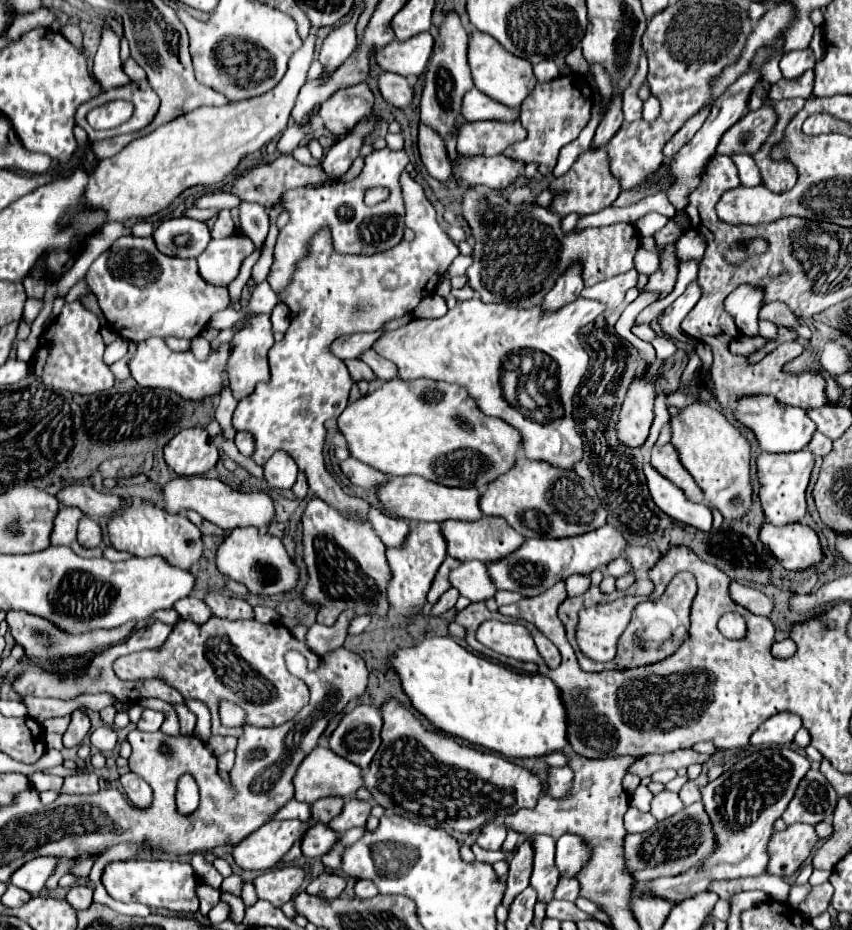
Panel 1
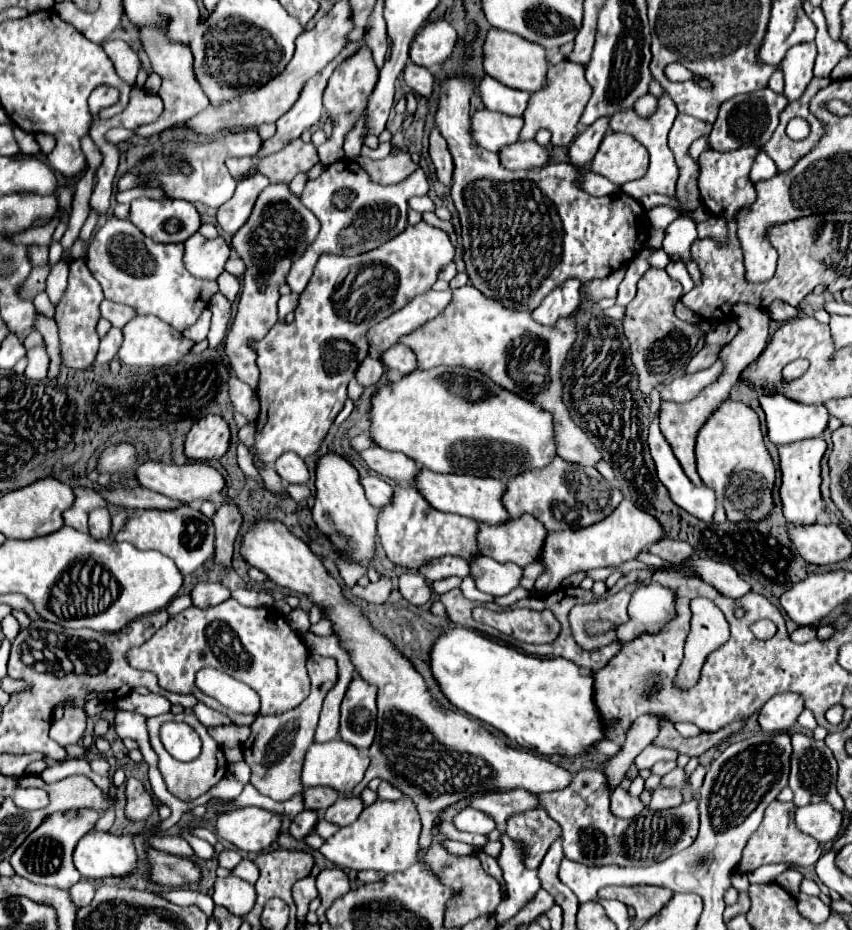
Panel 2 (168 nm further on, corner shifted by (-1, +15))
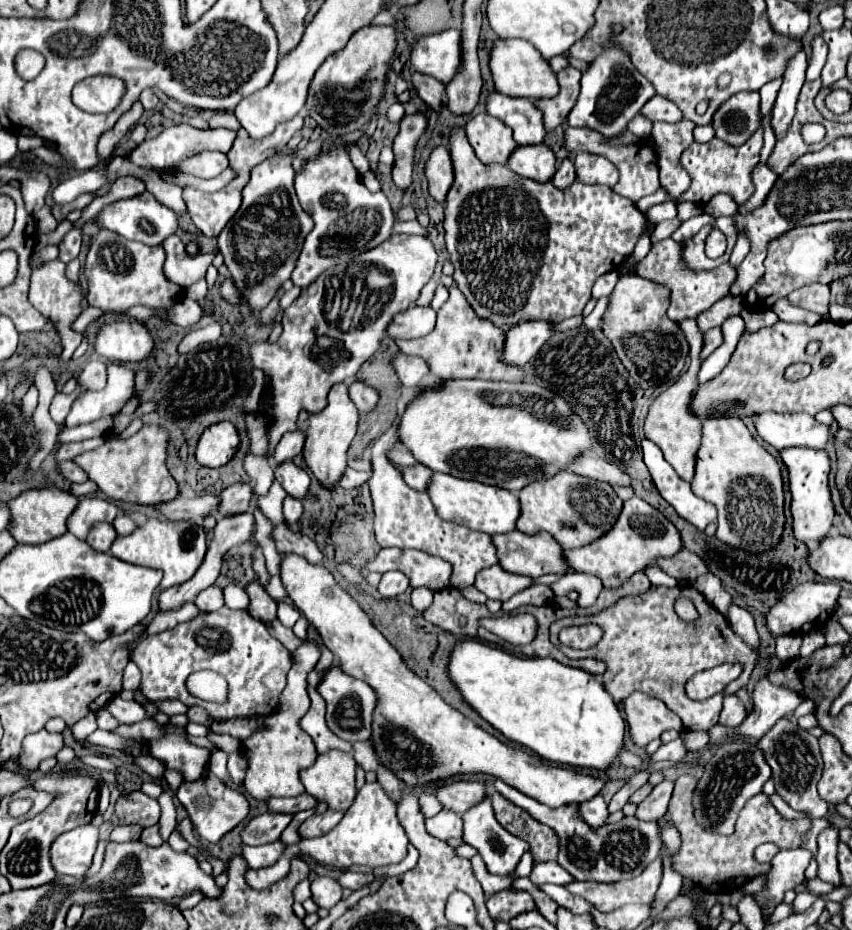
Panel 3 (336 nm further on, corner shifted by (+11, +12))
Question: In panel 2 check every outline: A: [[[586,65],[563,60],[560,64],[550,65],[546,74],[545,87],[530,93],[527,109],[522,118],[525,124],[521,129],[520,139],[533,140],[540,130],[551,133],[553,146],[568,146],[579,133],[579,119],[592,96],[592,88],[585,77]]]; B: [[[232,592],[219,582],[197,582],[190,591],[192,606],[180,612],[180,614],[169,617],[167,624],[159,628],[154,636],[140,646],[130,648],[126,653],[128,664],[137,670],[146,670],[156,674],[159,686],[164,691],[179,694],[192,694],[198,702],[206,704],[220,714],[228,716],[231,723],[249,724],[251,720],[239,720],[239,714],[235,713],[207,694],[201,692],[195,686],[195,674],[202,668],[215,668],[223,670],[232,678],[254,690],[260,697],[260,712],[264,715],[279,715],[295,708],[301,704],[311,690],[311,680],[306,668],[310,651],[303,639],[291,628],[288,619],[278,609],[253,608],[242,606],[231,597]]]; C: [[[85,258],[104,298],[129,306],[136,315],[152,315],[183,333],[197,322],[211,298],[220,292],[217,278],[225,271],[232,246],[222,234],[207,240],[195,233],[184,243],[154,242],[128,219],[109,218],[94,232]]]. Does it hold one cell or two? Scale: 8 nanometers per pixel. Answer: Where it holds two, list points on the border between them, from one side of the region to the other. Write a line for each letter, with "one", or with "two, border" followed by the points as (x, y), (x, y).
A: one
B: two, border (230, 597), (205, 608), (192, 606)
C: two, border (184, 243), (183, 262), (186, 269), (196, 277), (213, 279), (215, 281)

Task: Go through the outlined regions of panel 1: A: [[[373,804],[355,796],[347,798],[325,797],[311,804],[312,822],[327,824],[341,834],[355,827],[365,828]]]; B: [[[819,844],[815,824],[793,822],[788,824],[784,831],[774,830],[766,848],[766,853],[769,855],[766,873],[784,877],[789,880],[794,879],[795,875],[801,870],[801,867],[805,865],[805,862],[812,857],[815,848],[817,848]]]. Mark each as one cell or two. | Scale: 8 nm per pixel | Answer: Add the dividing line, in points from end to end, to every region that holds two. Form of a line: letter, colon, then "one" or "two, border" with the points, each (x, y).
A: two, border (345, 798), (340, 812), (326, 823)
B: one

